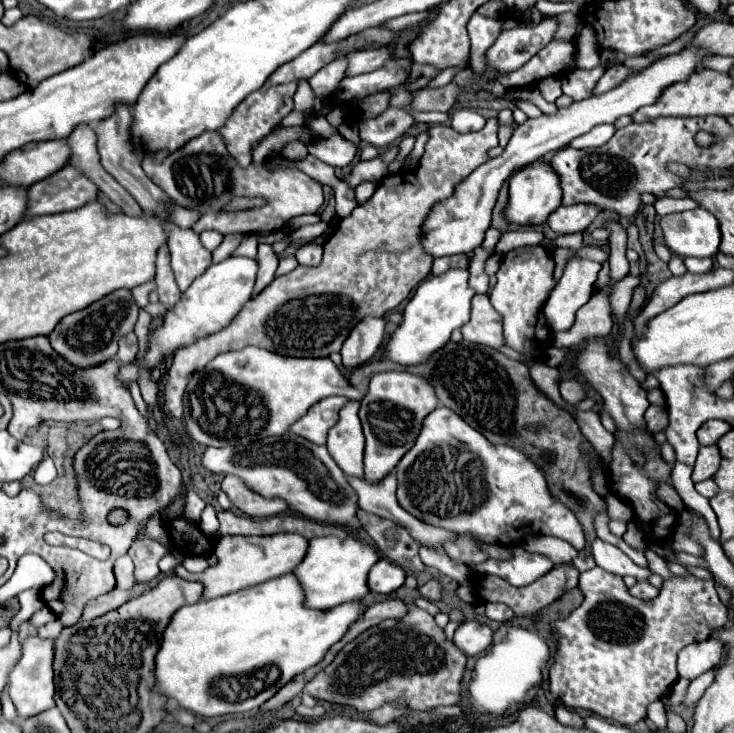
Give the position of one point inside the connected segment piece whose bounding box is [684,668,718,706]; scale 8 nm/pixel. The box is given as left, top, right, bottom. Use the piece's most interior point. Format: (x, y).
(697, 687)

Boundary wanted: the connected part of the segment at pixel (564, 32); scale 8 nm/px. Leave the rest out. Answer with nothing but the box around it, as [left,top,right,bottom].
[554,14,576,40]

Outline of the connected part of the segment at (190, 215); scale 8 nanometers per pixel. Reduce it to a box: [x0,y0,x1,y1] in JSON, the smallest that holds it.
[170,206,198,228]

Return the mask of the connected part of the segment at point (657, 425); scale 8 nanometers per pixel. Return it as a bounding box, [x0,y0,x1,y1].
[644,406,668,434]

